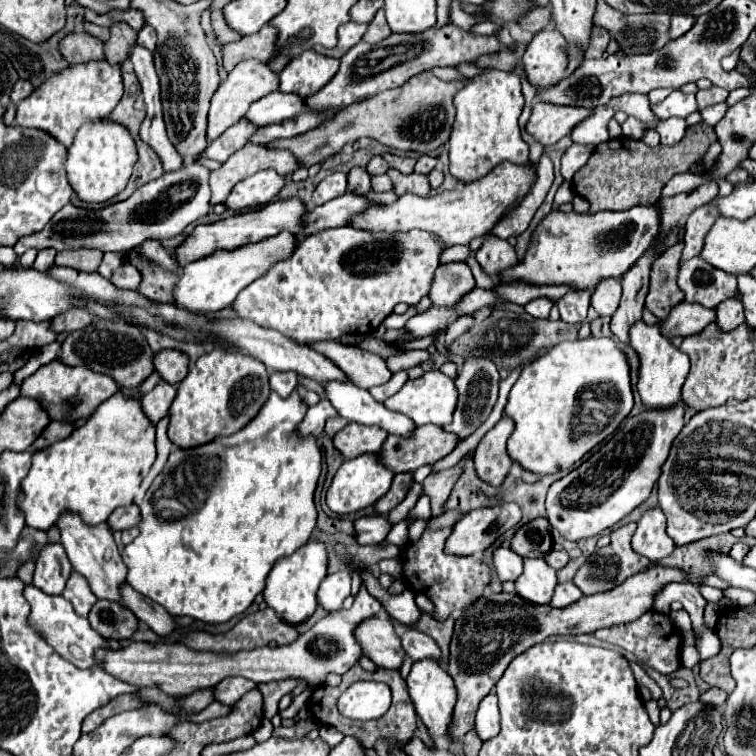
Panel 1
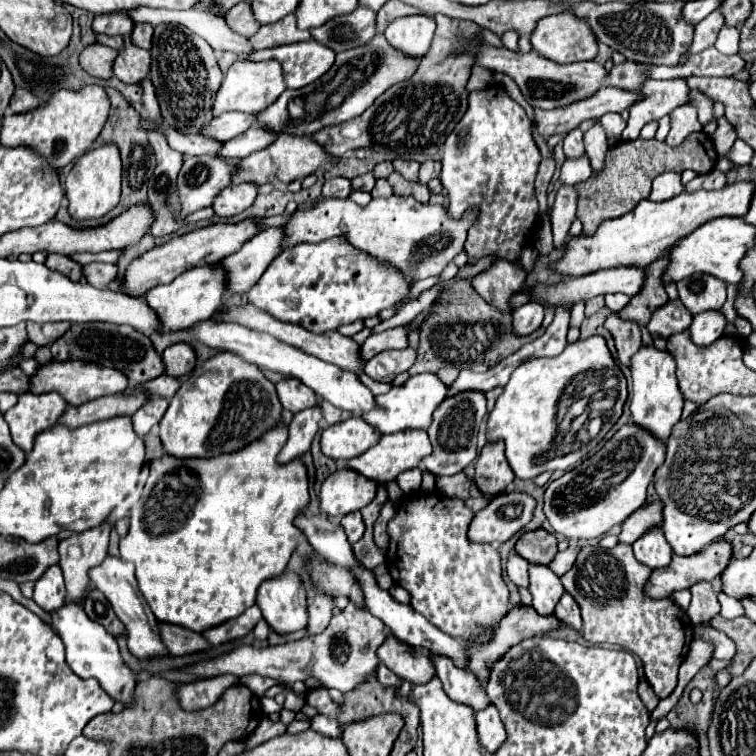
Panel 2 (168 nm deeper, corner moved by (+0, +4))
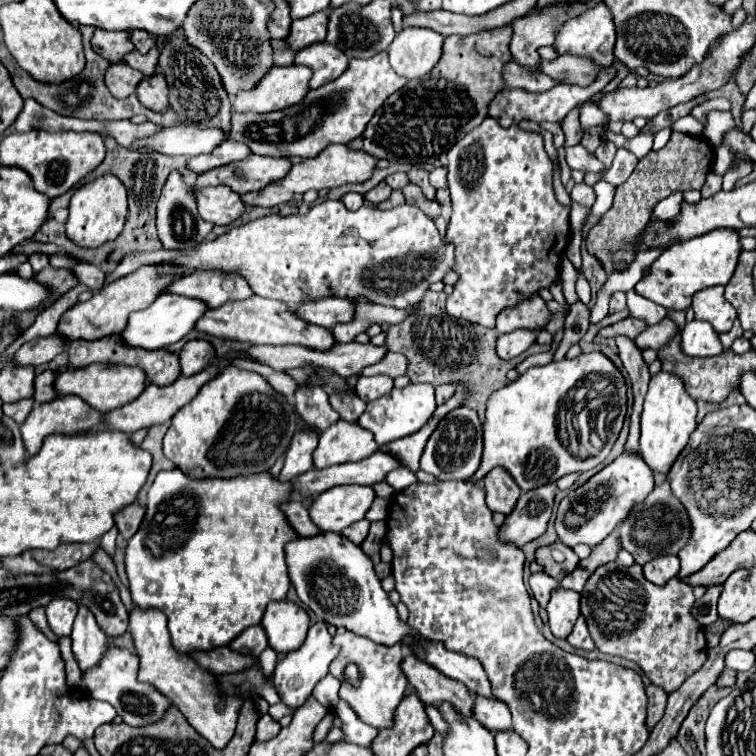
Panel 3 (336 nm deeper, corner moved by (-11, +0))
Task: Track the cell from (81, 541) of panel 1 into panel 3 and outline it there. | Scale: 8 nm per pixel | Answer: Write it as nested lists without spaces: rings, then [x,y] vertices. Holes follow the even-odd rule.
[[[134,607],[130,615],[130,633],[134,637],[134,645],[140,657],[140,673],[138,679],[152,683],[162,695],[166,695],[172,705],[176,705],[188,723],[208,741],[214,745],[214,749],[224,749],[228,741],[234,735],[238,713],[242,709],[242,703],[254,695],[258,695],[256,687],[240,687],[238,695],[224,693],[222,687],[216,681],[216,675],[208,669],[200,667],[190,655],[180,655],[172,643],[170,633],[166,627],[166,617],[158,609],[142,611]]]

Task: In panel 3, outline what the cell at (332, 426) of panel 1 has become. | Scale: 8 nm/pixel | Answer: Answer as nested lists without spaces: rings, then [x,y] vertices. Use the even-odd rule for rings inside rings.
[[[334,393],[330,395],[330,405],[340,413],[344,421],[350,423],[356,423],[366,409],[366,401],[362,401],[356,393]]]

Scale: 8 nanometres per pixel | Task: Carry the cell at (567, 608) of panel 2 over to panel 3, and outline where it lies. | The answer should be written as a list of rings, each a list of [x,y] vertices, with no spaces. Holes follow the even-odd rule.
[[[580,617],[580,619],[576,621],[574,631],[572,631],[570,637],[568,637],[568,643],[570,643],[572,647],[584,649],[584,651],[592,651],[592,649],[594,649],[594,641],[592,641],[592,637],[590,637],[590,633],[588,633],[588,627],[586,627],[584,617]]]

